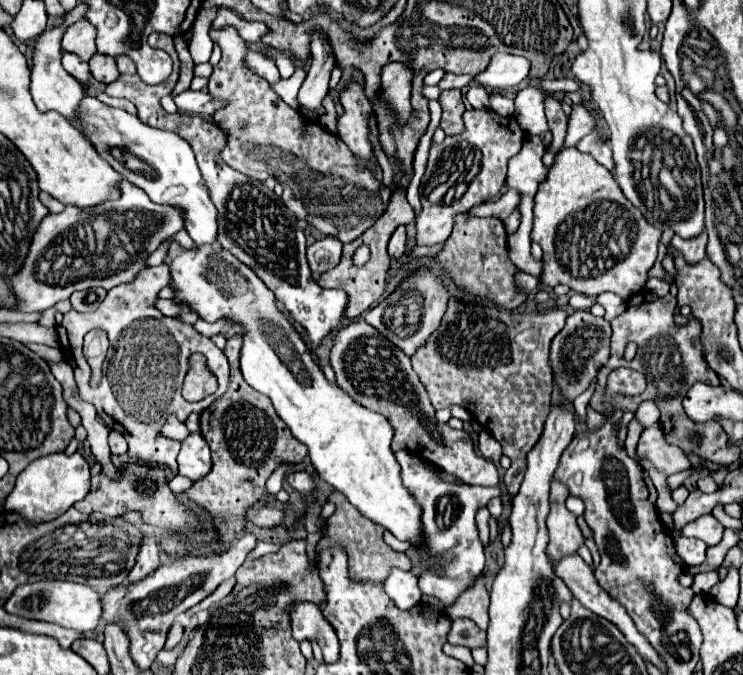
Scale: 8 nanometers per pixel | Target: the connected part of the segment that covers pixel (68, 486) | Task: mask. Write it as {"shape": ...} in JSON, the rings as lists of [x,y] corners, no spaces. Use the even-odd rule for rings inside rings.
{"shape":[[[80,452],[74,454],[48,454],[42,456],[26,466],[26,470],[18,476],[16,486],[12,494],[6,498],[6,510],[12,510],[26,520],[34,522],[48,522],[64,514],[68,508],[72,508],[76,502],[84,500],[90,492],[90,466],[86,458]]]}

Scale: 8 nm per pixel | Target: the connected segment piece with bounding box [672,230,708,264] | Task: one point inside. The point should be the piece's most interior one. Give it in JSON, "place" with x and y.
{"place":[694,249]}

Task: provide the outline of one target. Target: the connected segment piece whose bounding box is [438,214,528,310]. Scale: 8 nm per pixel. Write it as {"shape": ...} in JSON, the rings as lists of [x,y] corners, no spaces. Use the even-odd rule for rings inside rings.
{"shape":[[[466,214],[456,216],[456,226],[446,240],[444,250],[438,254],[440,264],[448,272],[448,276],[464,286],[466,292],[478,294],[482,298],[488,298],[490,302],[496,302],[500,308],[514,310],[518,308],[528,296],[518,290],[516,286],[516,266],[508,258],[508,270],[506,270],[506,230],[502,220],[498,218],[466,218]]]}

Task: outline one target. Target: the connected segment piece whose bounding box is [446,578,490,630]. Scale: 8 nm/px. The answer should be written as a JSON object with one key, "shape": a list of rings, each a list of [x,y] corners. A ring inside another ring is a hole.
{"shape":[[[480,578],[450,608],[446,608],[446,616],[450,620],[472,618],[482,630],[486,630],[486,626],[488,626],[488,600],[490,598],[484,588],[484,578]]]}

